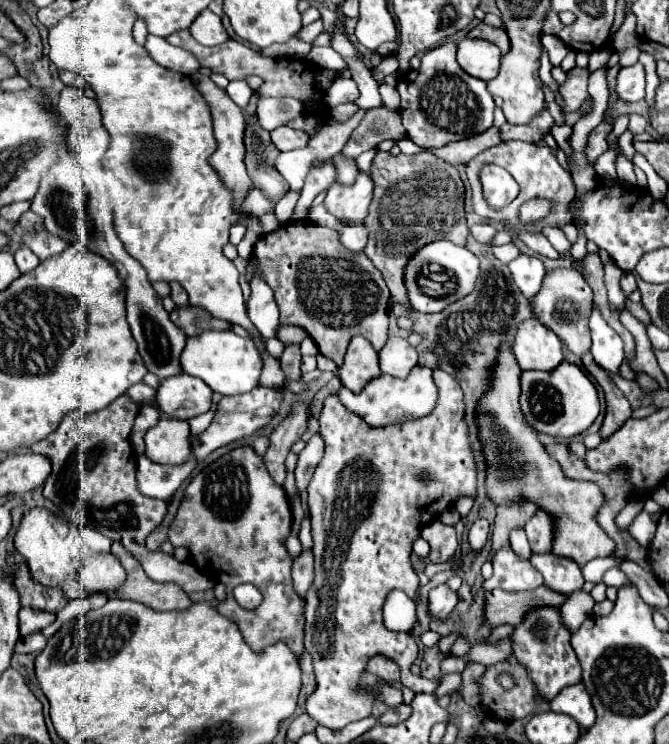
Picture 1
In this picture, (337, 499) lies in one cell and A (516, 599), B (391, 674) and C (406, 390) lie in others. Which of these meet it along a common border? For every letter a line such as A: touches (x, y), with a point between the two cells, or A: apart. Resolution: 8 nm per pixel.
A: apart
B: touches (389, 660)
C: touches (393, 423)

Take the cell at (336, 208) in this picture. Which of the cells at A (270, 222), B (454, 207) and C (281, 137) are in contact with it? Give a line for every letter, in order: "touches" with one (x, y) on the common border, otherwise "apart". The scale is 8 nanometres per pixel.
A: apart
B: touches (371, 197)
C: apart

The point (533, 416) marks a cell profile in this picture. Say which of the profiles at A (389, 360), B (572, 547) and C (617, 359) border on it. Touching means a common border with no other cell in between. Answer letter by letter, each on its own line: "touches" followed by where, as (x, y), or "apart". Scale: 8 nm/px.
A: apart
B: touches (520, 408)
C: apart

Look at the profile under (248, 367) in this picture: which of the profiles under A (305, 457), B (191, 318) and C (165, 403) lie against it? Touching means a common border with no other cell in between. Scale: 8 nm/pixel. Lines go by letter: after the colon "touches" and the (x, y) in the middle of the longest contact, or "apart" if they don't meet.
A: apart
B: touches (206, 330)
C: touches (199, 378)

